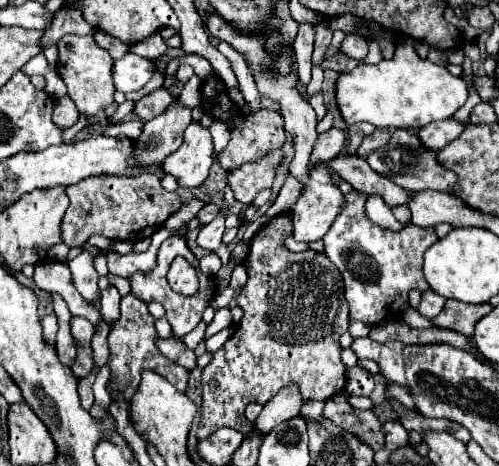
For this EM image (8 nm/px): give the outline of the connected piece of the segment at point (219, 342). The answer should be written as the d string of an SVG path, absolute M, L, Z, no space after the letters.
M231 326L231 328L225 328L225 330L221 330L221 332L217 332L215 336L211 336L211 338L207 338L205 340L205 346L207 346L207 352L215 352L215 350L219 350L227 340L229 340L229 336L231 336L231 332L233 332L235 328Z

